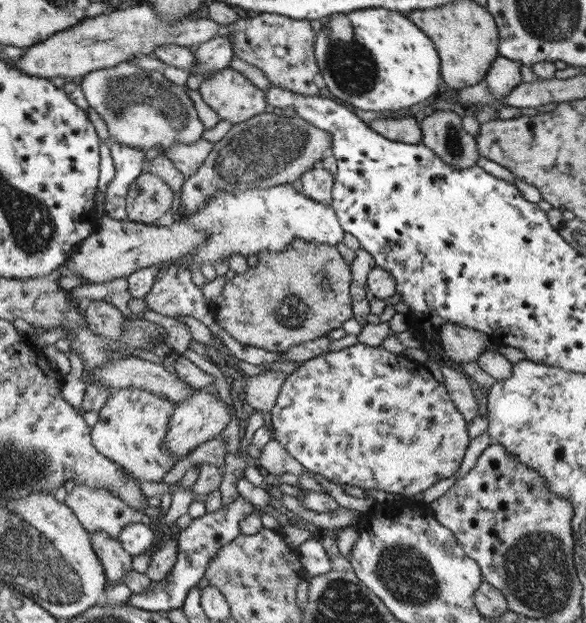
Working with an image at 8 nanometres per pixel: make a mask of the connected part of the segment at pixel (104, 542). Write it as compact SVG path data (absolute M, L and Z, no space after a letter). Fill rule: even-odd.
M94 532L90 535L90 542L96 558L104 567L106 588L120 582L122 576L132 569L132 556L125 552L118 540L112 540L104 532Z

